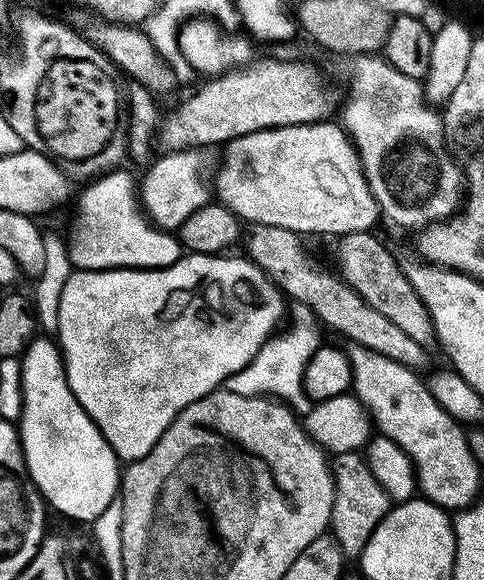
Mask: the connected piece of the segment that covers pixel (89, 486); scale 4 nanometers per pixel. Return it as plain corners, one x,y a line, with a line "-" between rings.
37,336
25,348
20,361
21,370
21,410
18,421
20,443
24,449
24,463
32,482
41,498
49,507
60,514
73,518
76,522
95,522
110,504
117,501
122,477
122,462
112,451
112,445
105,440
94,420
78,404
64,371
64,356
55,341

